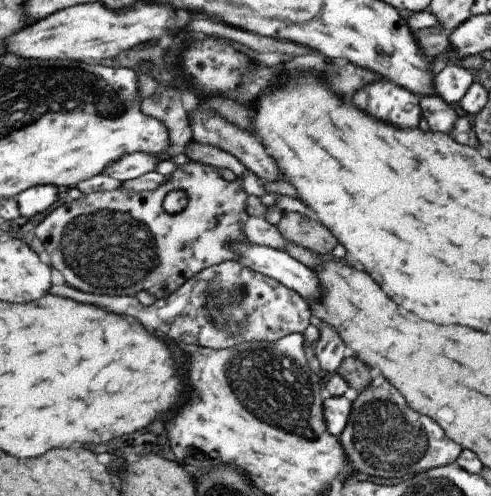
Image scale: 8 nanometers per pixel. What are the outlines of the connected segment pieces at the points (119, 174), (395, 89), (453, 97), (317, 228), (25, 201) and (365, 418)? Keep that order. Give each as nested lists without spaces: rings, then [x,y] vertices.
[[[140,151],[139,153],[132,153],[115,160],[113,163],[105,166],[101,173],[110,175],[123,183],[154,171],[158,162],[160,161],[154,158],[154,156]]]
[[[386,80],[358,89],[352,102],[376,120],[386,120],[398,128],[416,128],[422,117],[419,96]]]
[[[453,63],[439,67],[433,78],[433,88],[448,104],[456,104],[466,94],[475,78],[470,70]]]
[[[283,211],[277,227],[287,241],[311,250],[314,254],[330,255],[338,244],[326,226],[308,215]]]
[[[36,185],[30,187],[14,198],[19,204],[19,211],[22,216],[32,218],[38,216],[42,212],[46,212],[50,206],[54,206],[58,202],[58,187],[54,185]]]
[[[382,374],[353,400],[349,419],[338,437],[354,472],[376,478],[406,478],[454,463],[462,452],[432,418],[414,412]]]

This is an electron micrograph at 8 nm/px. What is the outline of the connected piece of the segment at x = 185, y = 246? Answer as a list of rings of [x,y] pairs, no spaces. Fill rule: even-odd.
[[[190,161],[184,165],[178,165],[174,172],[164,176],[165,181],[151,191],[136,192],[133,190],[125,191],[124,189],[116,189],[106,192],[95,192],[89,195],[84,195],[70,203],[62,204],[58,208],[54,208],[38,226],[34,229],[36,237],[38,237],[44,244],[46,252],[44,258],[47,263],[56,270],[60,270],[62,276],[66,278],[68,284],[72,284],[74,288],[80,288],[84,292],[92,292],[92,294],[110,294],[110,296],[122,296],[122,294],[130,294],[135,296],[138,292],[146,290],[155,295],[158,299],[167,297],[171,292],[180,288],[190,277],[196,276],[201,270],[211,267],[212,265],[220,264],[224,261],[238,261],[241,256],[233,249],[233,245],[248,245],[249,240],[244,232],[243,226],[250,216],[246,213],[246,198],[248,195],[242,187],[242,178],[237,176],[236,180],[226,181],[220,175],[219,168],[205,165],[196,161]],[[169,190],[185,190],[188,195],[188,206],[182,212],[176,214],[168,214],[162,206],[164,197]]]

